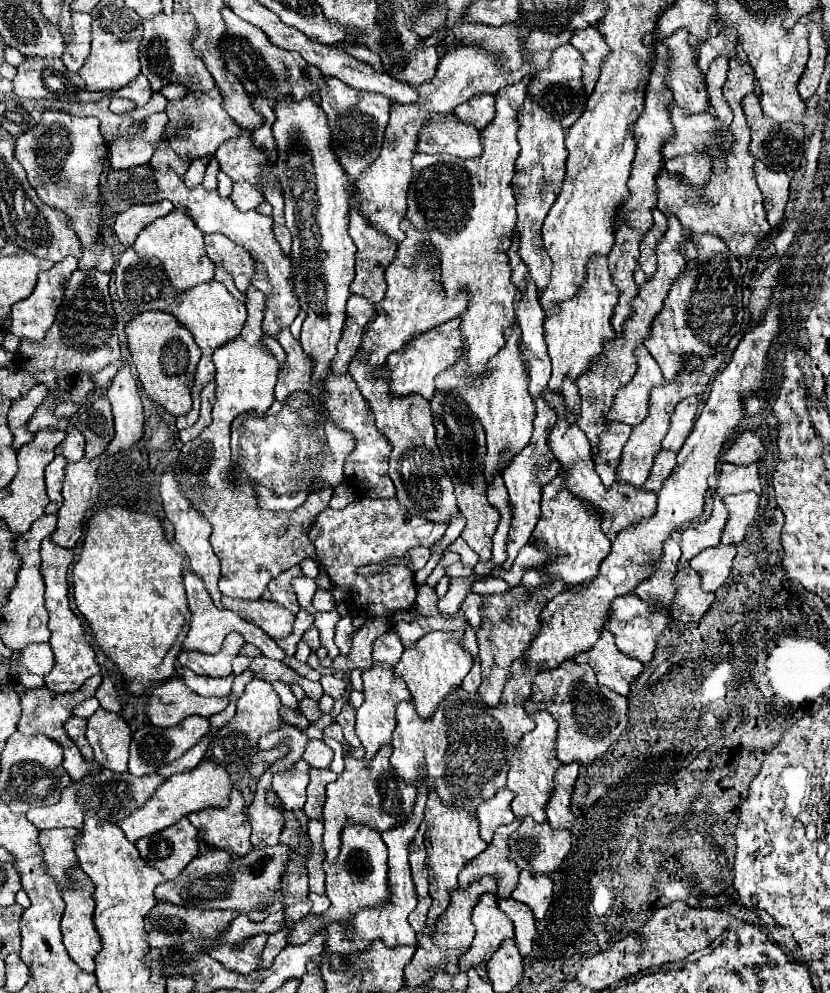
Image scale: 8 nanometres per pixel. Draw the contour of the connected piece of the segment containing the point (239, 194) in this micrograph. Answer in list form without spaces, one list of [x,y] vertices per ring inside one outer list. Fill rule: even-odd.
[[[237,182],[237,184],[233,184],[233,192],[229,194],[229,198],[233,200],[233,204],[237,208],[247,208],[247,210],[257,208],[263,202],[261,192],[257,190],[257,186],[251,186],[249,182]]]

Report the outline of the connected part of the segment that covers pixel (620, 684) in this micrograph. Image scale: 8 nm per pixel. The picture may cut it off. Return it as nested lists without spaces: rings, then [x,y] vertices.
[[[601,630],[601,638],[585,652],[577,654],[577,662],[585,662],[593,666],[597,682],[615,690],[621,696],[629,694],[631,682],[641,674],[643,664],[637,658],[629,658],[621,654],[615,646],[613,634],[609,630]]]

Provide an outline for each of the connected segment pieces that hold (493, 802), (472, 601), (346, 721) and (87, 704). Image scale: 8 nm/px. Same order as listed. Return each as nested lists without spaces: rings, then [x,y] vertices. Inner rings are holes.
[[[501,788],[497,790],[497,794],[485,802],[479,804],[477,808],[477,818],[479,818],[479,830],[481,830],[481,838],[485,842],[491,842],[493,832],[497,826],[501,824],[509,824],[515,820],[513,812],[511,812],[511,800],[513,800],[513,792],[509,792],[509,788]]]
[[[473,592],[465,598],[465,616],[467,616],[467,620],[473,624],[475,630],[479,630],[479,624],[481,624],[481,618],[479,618],[479,606],[483,604],[483,600],[485,600],[485,596],[481,596],[481,594],[473,594]]]
[[[348,701],[343,704],[343,710],[341,710],[341,714],[337,716],[337,724],[343,728],[343,736],[345,736],[345,740],[347,740],[353,748],[361,746],[361,742],[359,742],[359,738],[357,738],[357,734],[355,734],[355,708],[351,708],[351,704],[349,704]]]
[[[89,698],[89,700],[83,700],[75,710],[73,710],[73,716],[79,716],[79,718],[89,718],[95,710],[99,708],[99,702],[97,698]]]

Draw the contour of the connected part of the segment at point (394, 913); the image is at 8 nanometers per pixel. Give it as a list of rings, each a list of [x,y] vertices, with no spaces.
[[[419,782],[417,786],[417,800],[415,800],[415,806],[413,806],[413,816],[391,828],[391,830],[385,830],[381,832],[381,838],[387,846],[387,852],[389,852],[389,858],[387,858],[387,866],[389,866],[389,902],[383,904],[383,906],[373,906],[373,908],[359,908],[357,914],[353,916],[353,924],[343,924],[343,922],[333,922],[327,926],[327,942],[325,942],[325,950],[331,950],[331,952],[339,952],[339,954],[353,954],[353,952],[361,952],[361,950],[367,950],[367,946],[381,938],[387,946],[407,946],[407,944],[415,944],[415,932],[413,928],[409,926],[407,922],[407,916],[411,914],[411,910],[415,908],[417,904],[417,894],[415,894],[415,884],[411,880],[411,870],[409,870],[409,842],[411,838],[415,836],[419,824],[423,822],[423,810],[425,810],[425,802],[427,802],[427,788],[425,788],[425,782]]]

